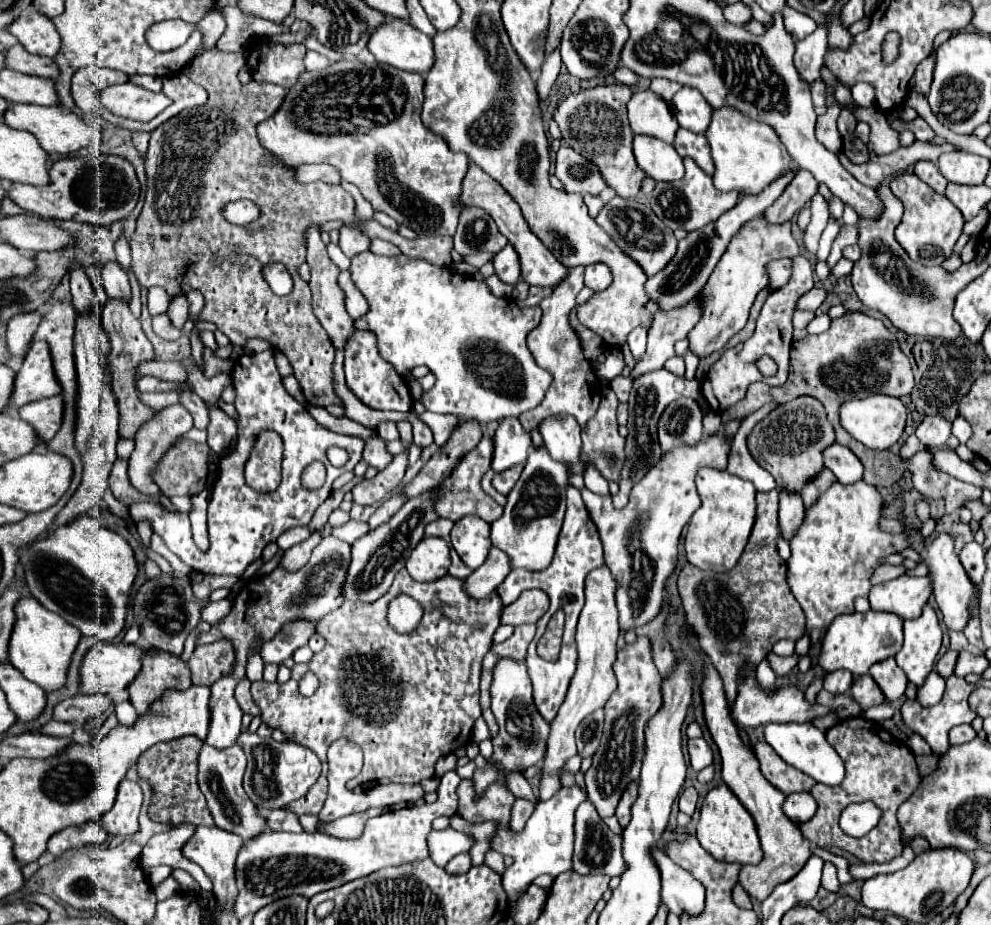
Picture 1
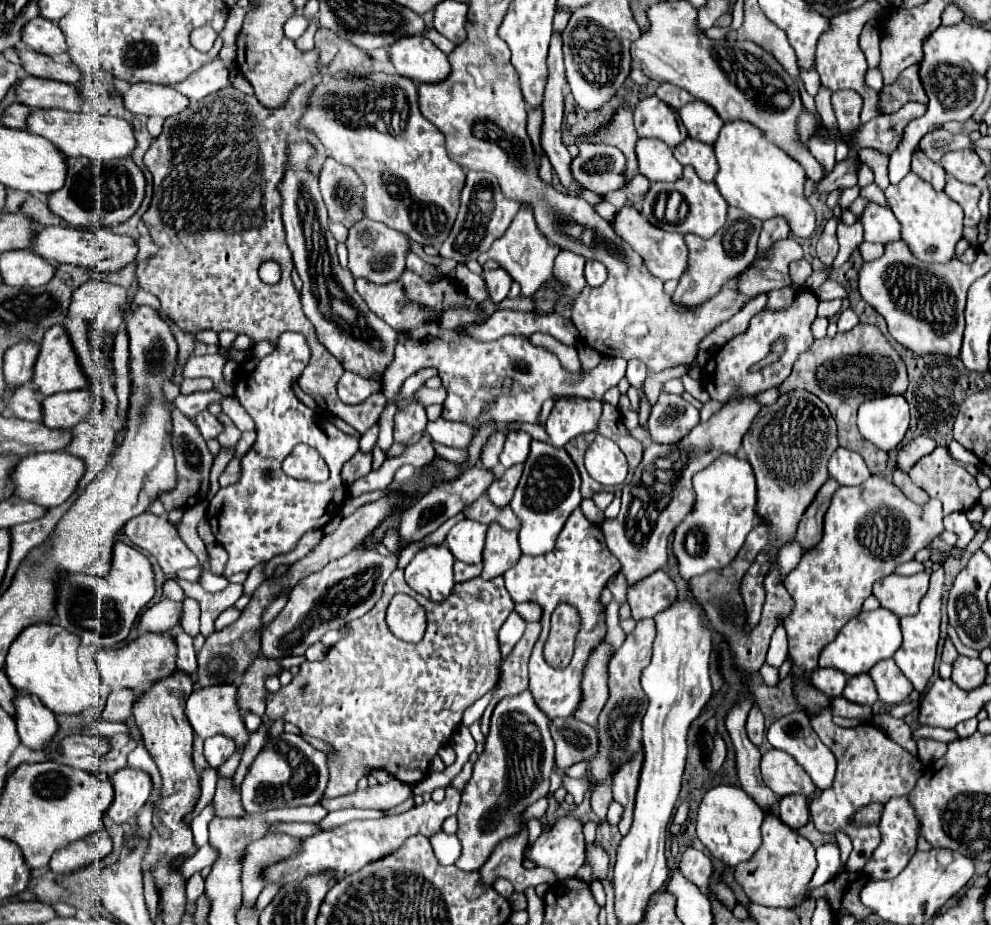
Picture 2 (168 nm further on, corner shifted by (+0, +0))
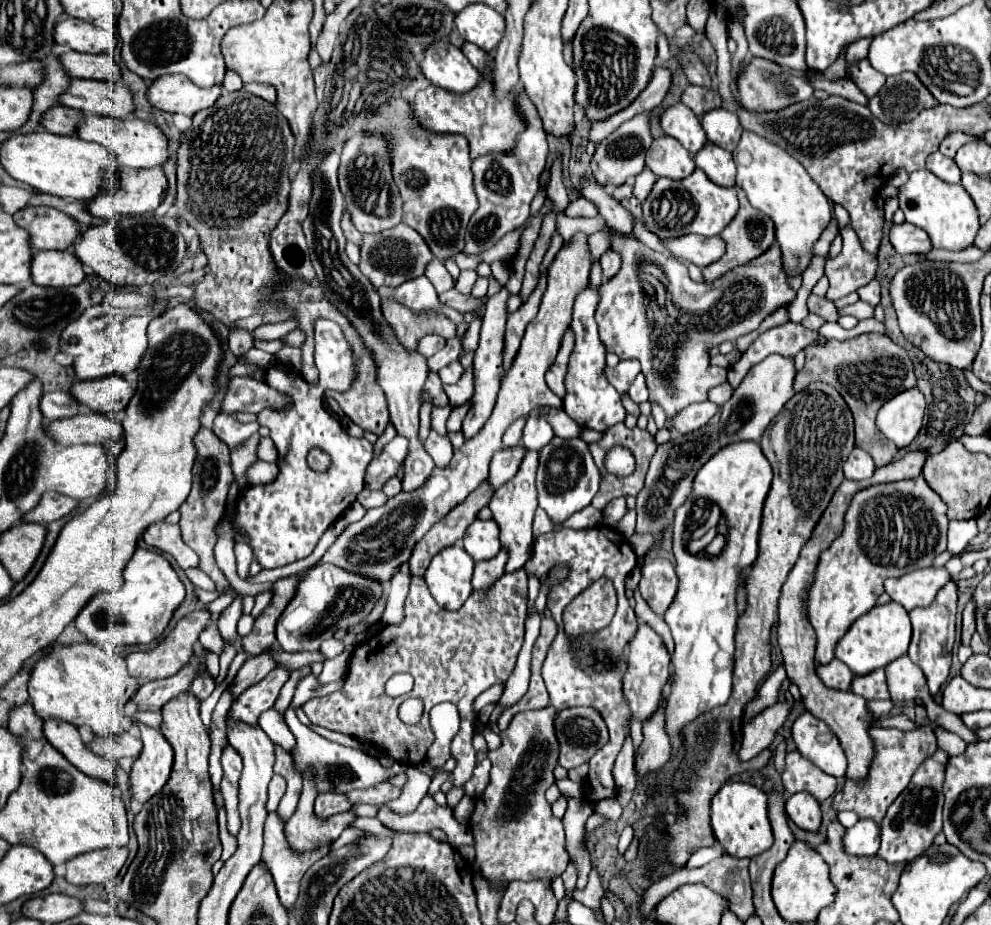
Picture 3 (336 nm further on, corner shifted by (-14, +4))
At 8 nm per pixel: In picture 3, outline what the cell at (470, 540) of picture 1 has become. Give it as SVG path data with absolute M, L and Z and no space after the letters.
M494 520L472 522L472 526L468 526L464 534L464 550L474 558L474 562L494 558L500 552L496 522Z

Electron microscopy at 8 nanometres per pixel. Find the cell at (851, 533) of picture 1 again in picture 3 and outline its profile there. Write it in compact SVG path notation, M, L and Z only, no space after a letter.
M918 476L914 480L894 482L894 484L870 486L852 498L852 504L844 518L844 532L820 556L814 582L806 596L808 618L818 636L818 644L816 644L818 664L828 664L834 658L836 644L852 626L852 622L876 606L876 598L884 592L882 584L886 578L908 574L914 568L918 570L918 568L932 566L932 560L946 550L946 530L948 530L946 506L938 498L938 494L930 490L924 476Z

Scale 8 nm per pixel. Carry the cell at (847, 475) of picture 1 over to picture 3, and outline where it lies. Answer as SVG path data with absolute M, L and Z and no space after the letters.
M854 448L844 464L844 476L848 480L866 480L874 474L874 470L876 466L874 466L872 456L860 448Z

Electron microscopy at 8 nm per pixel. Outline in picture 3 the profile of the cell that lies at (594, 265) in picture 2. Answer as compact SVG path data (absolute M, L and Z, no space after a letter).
M608 250L608 252L604 252L604 256L600 258L600 264L602 264L602 272L604 272L604 278L608 280L608 278L616 276L616 272L620 270L620 264L622 264L622 256L620 256L620 252L616 252L616 250Z

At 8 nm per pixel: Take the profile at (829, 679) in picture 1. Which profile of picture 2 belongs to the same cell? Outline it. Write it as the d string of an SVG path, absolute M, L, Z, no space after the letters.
M820 668L812 672L812 684L814 682L816 682L816 690L826 694L828 698L836 698L842 696L842 690L846 686L846 676L836 668Z

